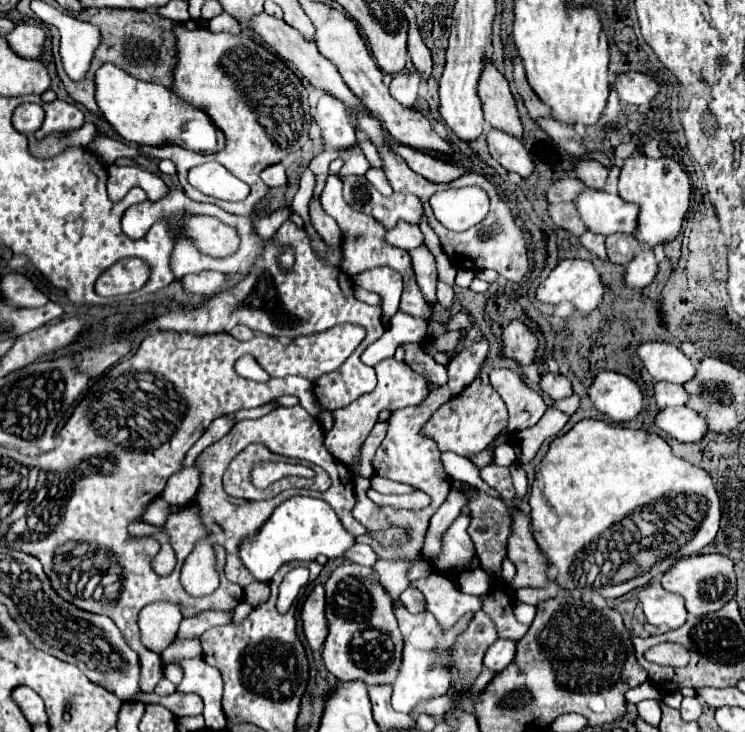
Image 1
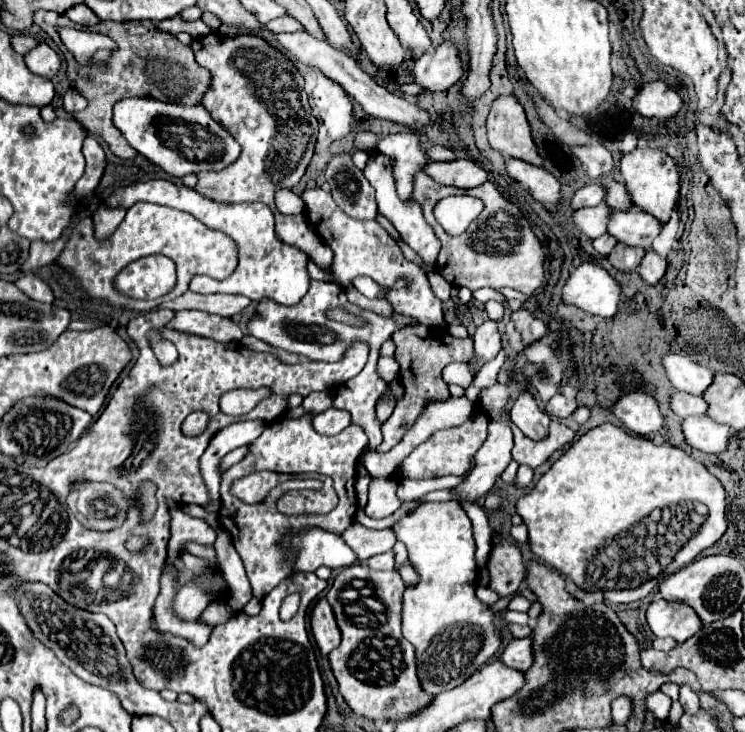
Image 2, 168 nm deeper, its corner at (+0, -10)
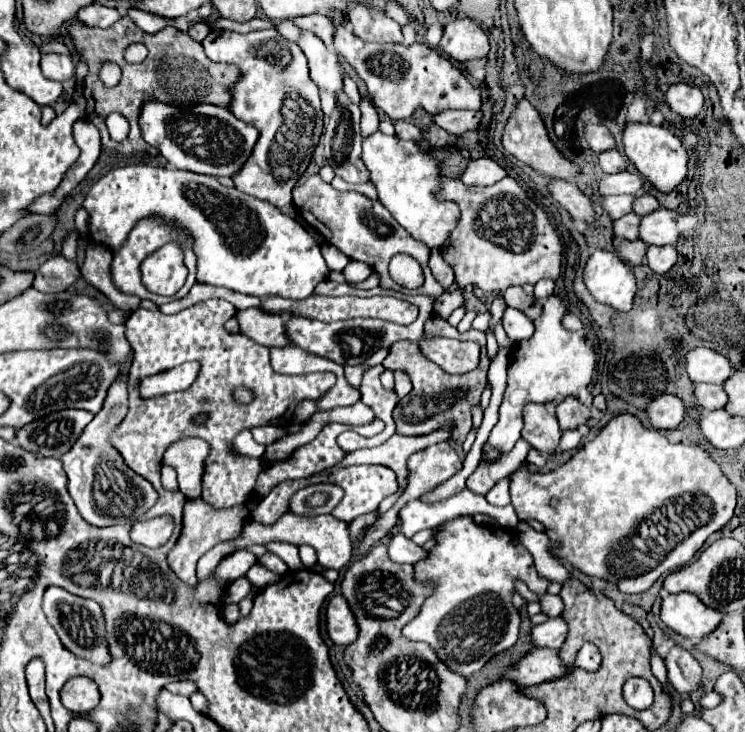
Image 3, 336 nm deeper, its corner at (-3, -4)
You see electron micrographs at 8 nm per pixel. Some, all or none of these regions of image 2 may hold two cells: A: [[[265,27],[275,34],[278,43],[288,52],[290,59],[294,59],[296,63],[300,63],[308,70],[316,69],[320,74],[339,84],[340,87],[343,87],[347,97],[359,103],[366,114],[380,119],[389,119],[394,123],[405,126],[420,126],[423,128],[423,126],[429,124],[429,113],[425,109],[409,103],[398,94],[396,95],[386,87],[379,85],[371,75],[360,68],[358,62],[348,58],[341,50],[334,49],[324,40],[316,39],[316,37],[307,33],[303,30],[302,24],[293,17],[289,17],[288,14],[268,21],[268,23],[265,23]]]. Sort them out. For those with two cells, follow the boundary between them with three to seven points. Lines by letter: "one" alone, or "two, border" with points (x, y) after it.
A: two, border (302, 30), (283, 31), (275, 34)

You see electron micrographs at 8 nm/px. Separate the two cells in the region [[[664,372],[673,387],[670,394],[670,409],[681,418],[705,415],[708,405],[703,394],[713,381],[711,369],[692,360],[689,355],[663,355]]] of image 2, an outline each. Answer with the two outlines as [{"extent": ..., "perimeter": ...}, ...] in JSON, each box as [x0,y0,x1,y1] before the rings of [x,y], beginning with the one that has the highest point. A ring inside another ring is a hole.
[{"extent":[661,351,715,396],"perimeter":[[[673,351],[670,355],[663,355],[661,362],[668,381],[677,392],[703,396],[712,384],[715,372],[696,363],[689,355],[674,355]]]},{"extent":[670,390,708,418],"perimeter":[[[673,390],[673,393],[670,394],[670,409],[678,417],[688,418],[688,416],[705,415],[708,405],[703,396]]]}]

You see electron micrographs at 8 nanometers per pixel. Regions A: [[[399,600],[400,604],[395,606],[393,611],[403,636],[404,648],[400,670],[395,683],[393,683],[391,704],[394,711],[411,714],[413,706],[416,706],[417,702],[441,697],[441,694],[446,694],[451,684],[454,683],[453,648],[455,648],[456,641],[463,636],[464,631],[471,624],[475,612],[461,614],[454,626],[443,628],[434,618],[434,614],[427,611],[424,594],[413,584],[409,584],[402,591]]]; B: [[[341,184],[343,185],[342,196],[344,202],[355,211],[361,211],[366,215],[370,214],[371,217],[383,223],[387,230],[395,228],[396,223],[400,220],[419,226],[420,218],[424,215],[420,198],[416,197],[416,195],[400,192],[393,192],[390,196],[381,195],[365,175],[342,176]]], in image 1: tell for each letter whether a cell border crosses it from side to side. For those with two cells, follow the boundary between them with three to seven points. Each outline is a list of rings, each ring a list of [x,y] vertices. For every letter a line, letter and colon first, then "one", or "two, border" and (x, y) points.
A: two, border (401, 601), (412, 612), (418, 613), (425, 609)
B: one

